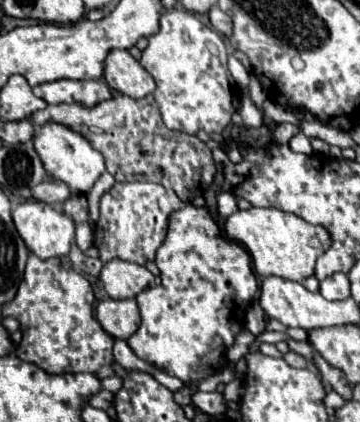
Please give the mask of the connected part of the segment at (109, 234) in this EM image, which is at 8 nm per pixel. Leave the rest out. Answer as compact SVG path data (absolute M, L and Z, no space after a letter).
M115 183L111 191L101 197L101 217L95 223L95 247L101 253L101 261L107 263L111 259L133 261L145 265L155 259L155 251L163 243L167 235L169 215L181 209L185 203L175 195L173 189L165 189L157 183Z

